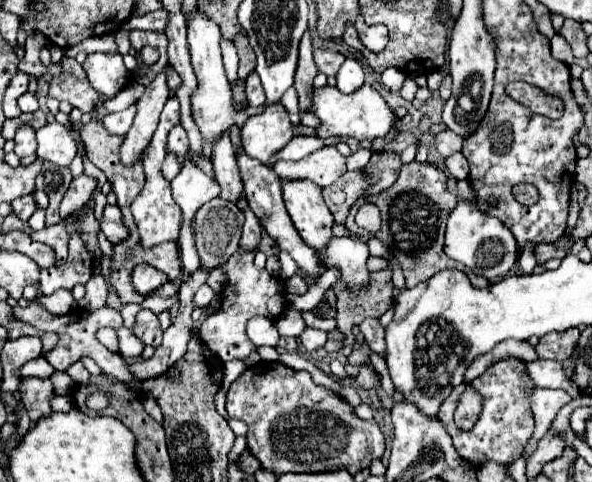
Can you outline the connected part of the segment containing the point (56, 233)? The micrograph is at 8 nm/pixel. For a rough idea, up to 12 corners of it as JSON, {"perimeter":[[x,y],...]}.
{"perimeter":[[68,224],[32,232],[30,238],[56,252],[56,266],[68,258]]}

